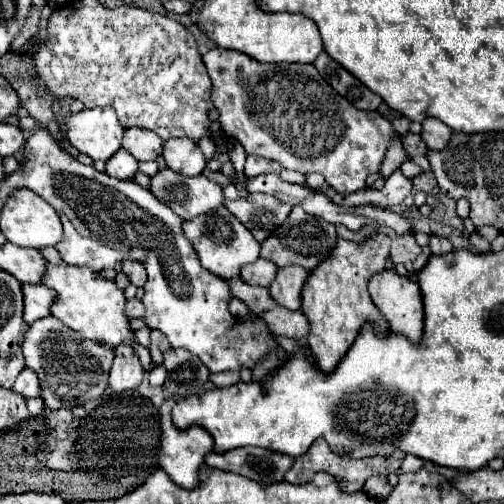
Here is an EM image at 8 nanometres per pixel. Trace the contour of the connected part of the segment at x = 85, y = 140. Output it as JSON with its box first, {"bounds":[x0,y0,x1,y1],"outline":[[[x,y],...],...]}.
{"bounds":[67,107,125,161],"outline":[[[113,107],[83,109],[71,115],[67,121],[67,139],[79,153],[91,159],[107,161],[115,151],[119,151],[125,127],[119,123]]]}

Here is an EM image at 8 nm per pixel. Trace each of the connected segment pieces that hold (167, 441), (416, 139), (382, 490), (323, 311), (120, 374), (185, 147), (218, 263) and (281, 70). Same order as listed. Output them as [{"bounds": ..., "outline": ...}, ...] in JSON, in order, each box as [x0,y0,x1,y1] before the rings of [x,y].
[{"bounds":[159,399,213,489],"outline":[[[167,399],[159,411],[161,415],[161,429],[163,429],[163,437],[161,437],[161,449],[159,449],[159,465],[167,471],[167,475],[181,487],[185,489],[195,489],[201,485],[199,481],[199,467],[205,463],[205,457],[213,451],[213,439],[205,429],[199,427],[191,427],[187,431],[179,431],[175,429],[175,425],[171,423],[171,409],[175,406],[175,399]]]},{"bounds":[401,133,429,157],"outline":[[[407,133],[407,135],[401,137],[401,139],[403,139],[405,151],[407,151],[411,157],[415,157],[415,155],[427,155],[427,153],[429,153],[429,151],[427,151],[427,145],[425,145],[423,139],[421,139],[421,135]]]},{"bounds":[363,475,393,499],"outline":[[[375,475],[375,477],[367,479],[367,483],[363,485],[363,489],[365,489],[367,493],[379,497],[379,499],[385,499],[385,497],[393,491],[393,487],[391,487],[387,475]]]},{"bounds":[301,235,389,373],"outline":[[[375,235],[363,245],[339,239],[331,257],[325,259],[319,267],[315,267],[315,271],[309,273],[307,285],[303,287],[301,311],[307,315],[311,323],[311,333],[307,337],[307,343],[313,351],[317,367],[323,373],[335,371],[335,367],[345,357],[345,353],[351,349],[359,331],[367,323],[373,325],[373,331],[379,337],[389,335],[389,323],[383,319],[379,309],[373,305],[369,291],[367,291],[369,279],[385,269],[387,255],[389,255],[389,237],[385,235]]]},{"bounds":[109,345,143,393],"outline":[[[119,345],[115,349],[115,361],[109,373],[109,387],[115,393],[121,391],[129,391],[129,389],[137,389],[143,381],[143,367],[141,361],[137,357],[137,353],[133,351],[133,347],[129,345]]]},{"bounds":[163,139,205,177],"outline":[[[167,139],[163,143],[163,157],[169,169],[185,177],[201,175],[205,167],[205,157],[191,139]]]},{"bounds":[183,207,261,279],"outline":[[[225,207],[199,215],[191,221],[185,221],[183,231],[185,231],[187,239],[191,241],[191,245],[195,247],[195,251],[201,259],[201,265],[221,279],[239,277],[241,267],[255,263],[259,259],[261,245],[255,241],[251,231],[247,231],[247,227],[243,227],[243,223],[239,223],[239,219],[235,219],[235,215],[231,215]]]},{"bounds":[203,47,395,193],"outline":[[[215,47],[203,55],[213,81],[211,99],[221,113],[223,131],[235,137],[247,153],[279,161],[299,173],[321,173],[337,193],[355,193],[367,187],[367,177],[379,173],[383,159],[395,139],[393,125],[377,111],[359,111],[343,99],[315,69],[301,63],[261,63],[245,53]]]}]

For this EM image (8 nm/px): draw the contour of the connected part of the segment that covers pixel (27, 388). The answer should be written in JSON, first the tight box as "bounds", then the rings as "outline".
{"bounds":[11,369,41,399],"outline":[[[23,369],[23,371],[19,373],[19,377],[15,379],[15,383],[13,383],[11,389],[17,391],[19,395],[23,395],[25,399],[29,399],[29,397],[39,397],[39,395],[41,395],[39,377],[37,377],[35,371],[31,371],[31,369]]]}

